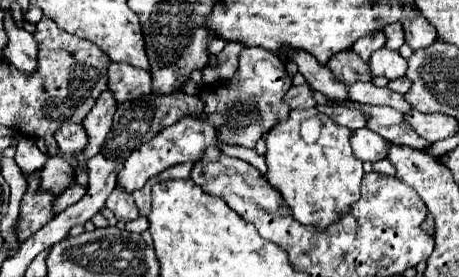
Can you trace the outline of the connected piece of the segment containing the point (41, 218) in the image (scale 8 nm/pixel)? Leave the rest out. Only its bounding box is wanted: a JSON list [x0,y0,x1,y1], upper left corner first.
[19,171,53,241]

